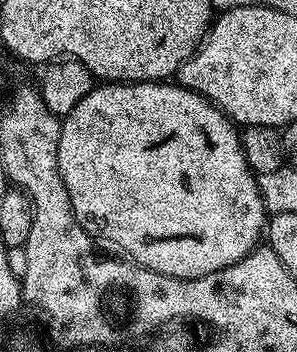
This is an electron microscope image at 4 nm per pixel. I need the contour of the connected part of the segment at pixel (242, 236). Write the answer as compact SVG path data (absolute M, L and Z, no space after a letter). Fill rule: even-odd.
M151 81L148 83L103 82L90 88L82 100L62 119L60 145L58 146L58 168L68 189L68 201L72 201L72 213L76 221L95 240L107 239L114 247L123 251L137 266L146 267L173 279L195 279L208 273L216 273L249 255L259 246L264 228L268 223L268 212L262 202L258 181L244 157L240 131L219 107L207 101L200 93L190 91L174 81Z

